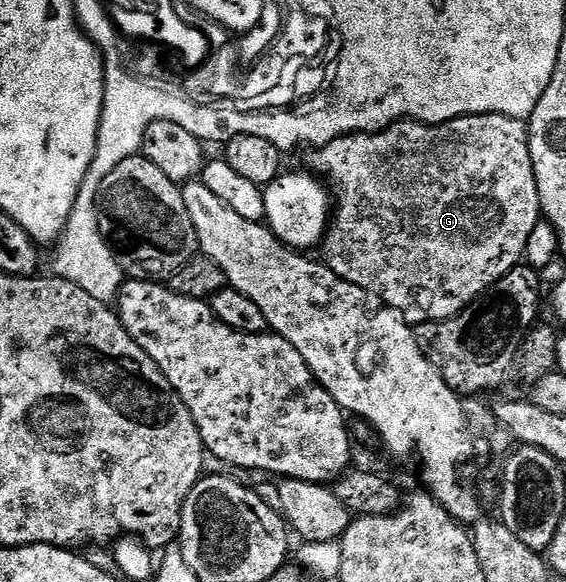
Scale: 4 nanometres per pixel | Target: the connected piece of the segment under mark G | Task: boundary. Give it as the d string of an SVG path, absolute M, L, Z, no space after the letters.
M463 115L460 119L448 123L400 121L378 133L343 135L340 139L329 141L329 145L314 148L310 152L310 170L329 184L333 192L333 203L337 208L321 247L321 251L327 254L327 267L333 269L337 277L365 289L372 296L380 295L383 298L380 300L386 306L399 312L412 325L437 319L451 319L460 311L467 310L480 296L490 292L498 279L505 277L514 267L520 266L521 260L527 254L529 233L533 233L533 229L541 221L539 194L528 136L528 124L522 119L510 119L504 115Z

